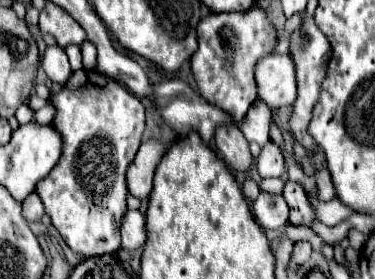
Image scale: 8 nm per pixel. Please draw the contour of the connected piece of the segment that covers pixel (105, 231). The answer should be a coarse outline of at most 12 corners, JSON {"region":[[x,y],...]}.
{"region":[[78,70],[54,106],[36,188],[72,252],[120,250],[124,174],[146,110]]}

